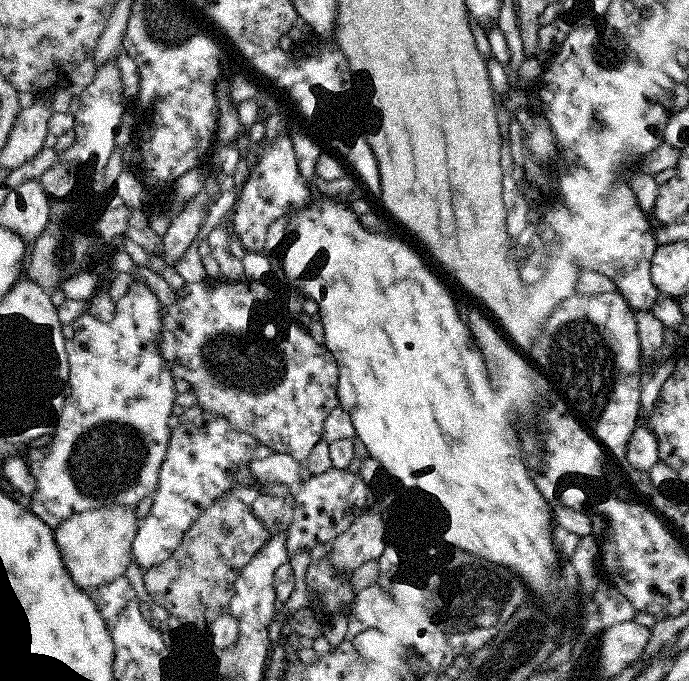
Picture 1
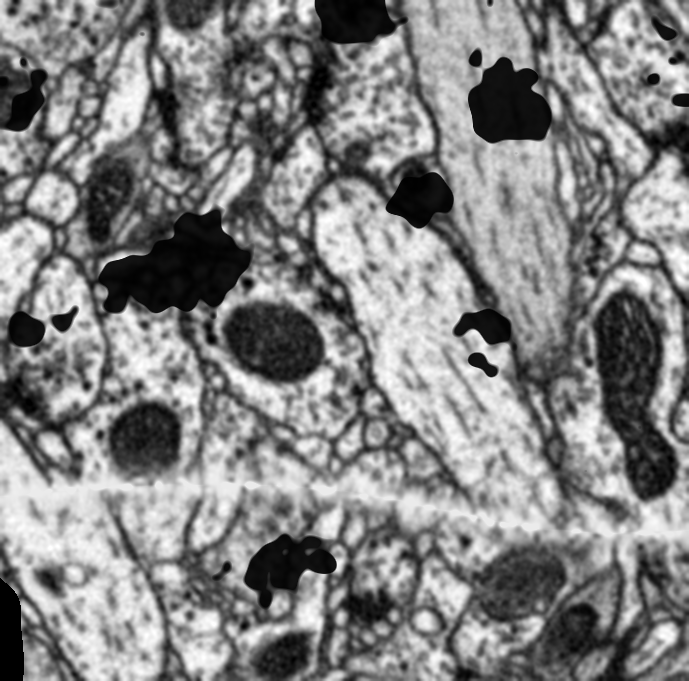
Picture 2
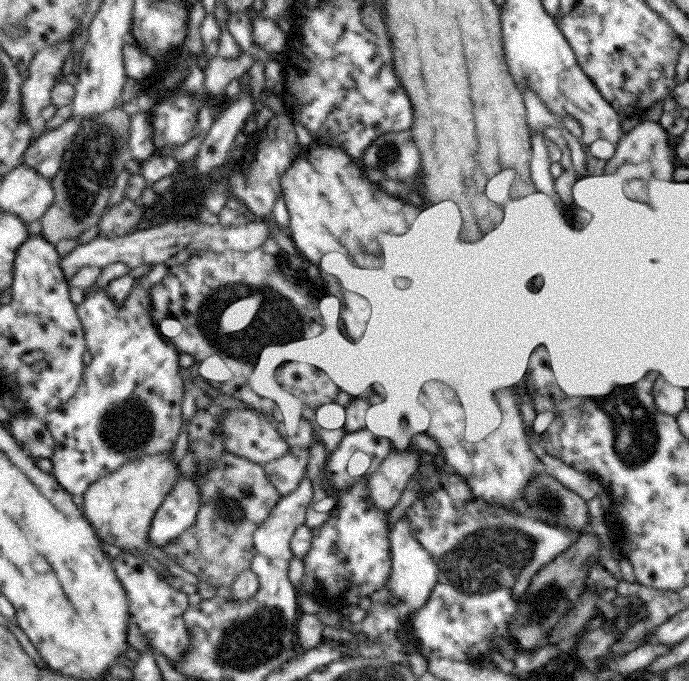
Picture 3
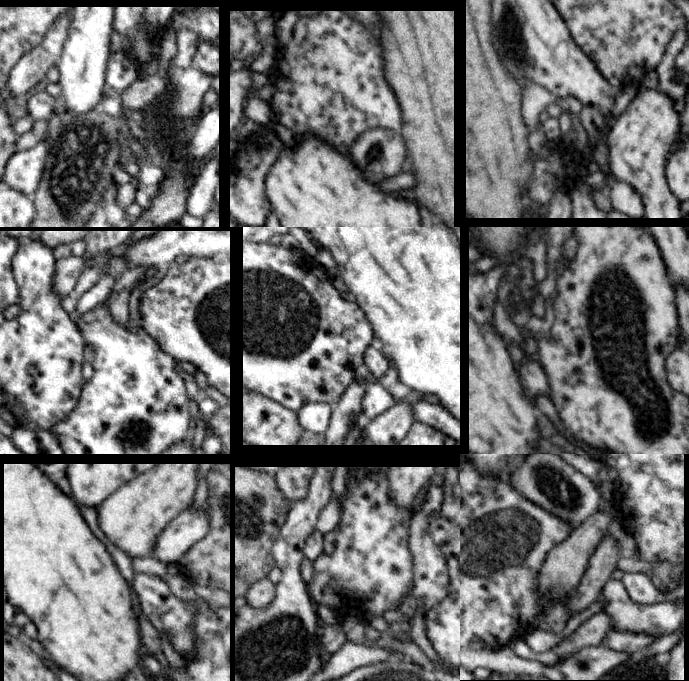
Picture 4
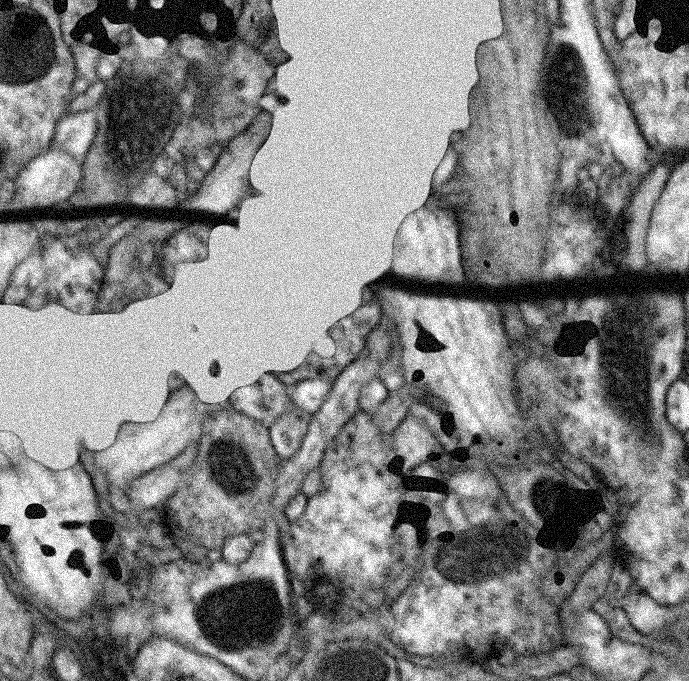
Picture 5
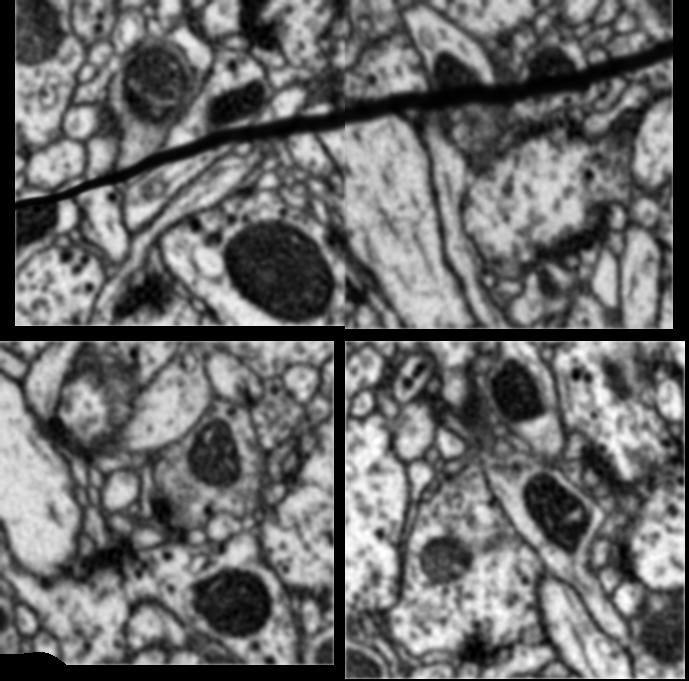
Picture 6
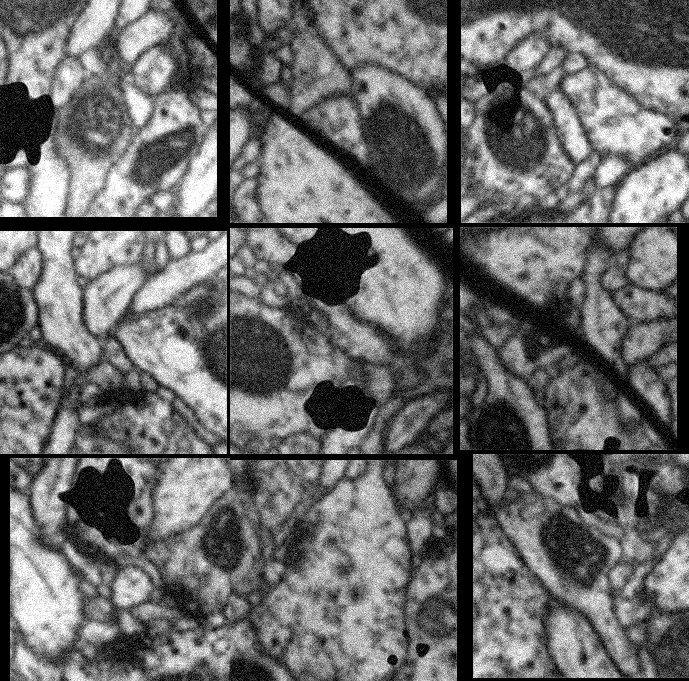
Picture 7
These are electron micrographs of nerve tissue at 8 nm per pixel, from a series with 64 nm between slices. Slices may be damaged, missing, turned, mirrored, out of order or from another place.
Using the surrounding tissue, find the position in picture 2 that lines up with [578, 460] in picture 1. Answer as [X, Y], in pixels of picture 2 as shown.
[602, 451]

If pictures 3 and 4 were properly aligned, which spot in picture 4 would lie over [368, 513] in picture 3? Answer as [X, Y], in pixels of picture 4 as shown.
[381, 517]

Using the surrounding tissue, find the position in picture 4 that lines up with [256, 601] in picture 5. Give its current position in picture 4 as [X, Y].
[288, 637]

